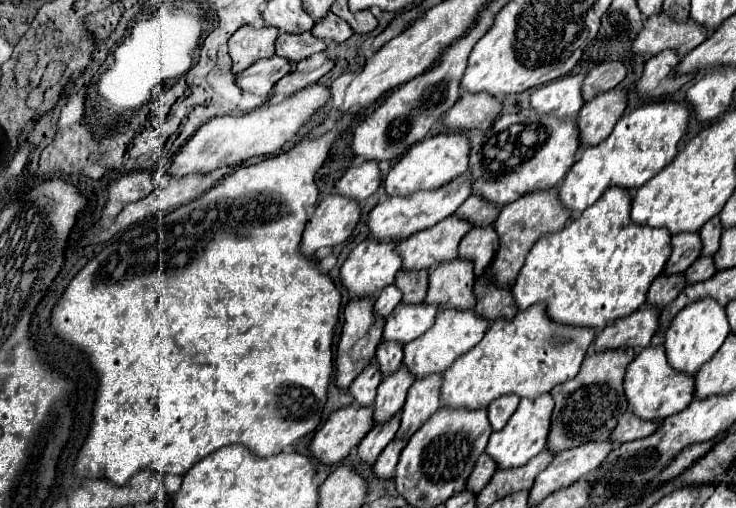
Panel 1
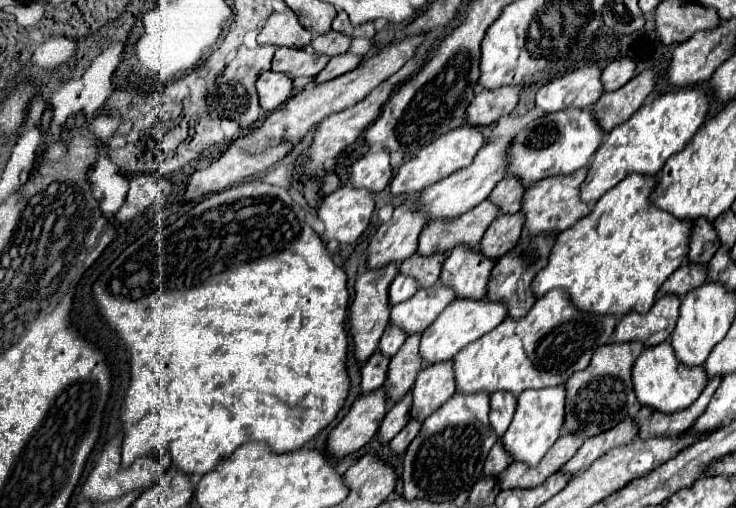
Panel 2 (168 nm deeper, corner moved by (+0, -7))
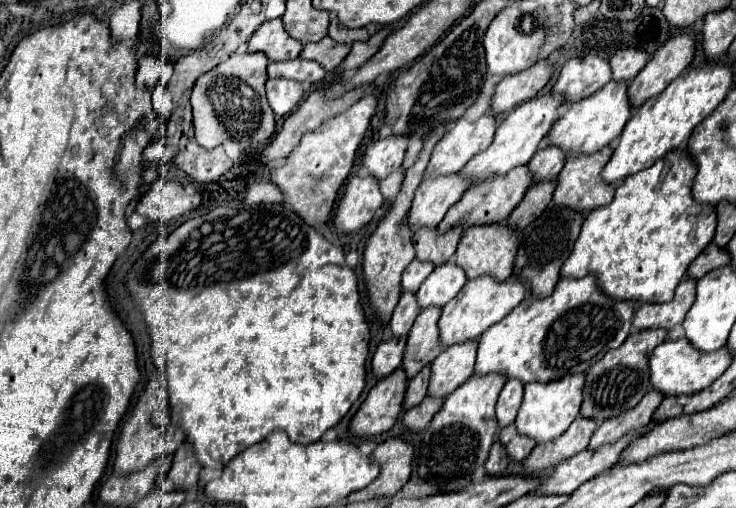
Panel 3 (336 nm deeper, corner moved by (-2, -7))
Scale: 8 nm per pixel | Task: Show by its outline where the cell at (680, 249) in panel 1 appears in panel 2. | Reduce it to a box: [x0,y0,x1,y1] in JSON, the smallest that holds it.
[688,218,720,266]

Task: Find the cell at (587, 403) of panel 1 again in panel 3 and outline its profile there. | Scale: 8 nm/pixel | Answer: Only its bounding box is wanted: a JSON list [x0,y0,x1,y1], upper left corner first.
[580,330,666,424]

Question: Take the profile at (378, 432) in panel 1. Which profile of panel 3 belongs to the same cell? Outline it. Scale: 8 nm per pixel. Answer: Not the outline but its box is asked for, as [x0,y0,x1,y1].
[402,366,430,412]

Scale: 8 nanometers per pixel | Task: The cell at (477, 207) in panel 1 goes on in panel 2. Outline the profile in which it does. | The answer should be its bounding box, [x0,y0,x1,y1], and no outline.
[488,176,526,214]

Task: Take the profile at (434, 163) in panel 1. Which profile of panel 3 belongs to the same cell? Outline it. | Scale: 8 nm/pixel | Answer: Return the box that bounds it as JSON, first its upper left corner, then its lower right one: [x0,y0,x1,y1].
[424,112,496,178]

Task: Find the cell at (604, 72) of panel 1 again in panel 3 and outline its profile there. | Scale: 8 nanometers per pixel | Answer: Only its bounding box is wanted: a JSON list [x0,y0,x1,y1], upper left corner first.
[610,48,648,82]

